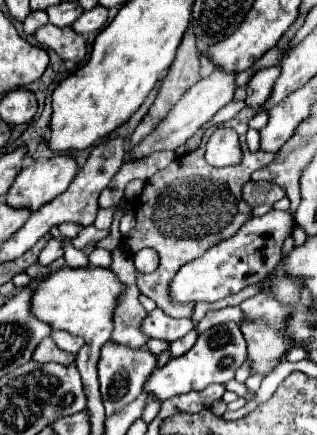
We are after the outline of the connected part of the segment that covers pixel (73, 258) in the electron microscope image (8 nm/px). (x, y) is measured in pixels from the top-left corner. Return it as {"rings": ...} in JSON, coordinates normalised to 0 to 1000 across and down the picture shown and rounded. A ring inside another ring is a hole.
{"rings":[[[186,524],[161,529],[161,543],[180,543],[199,556],[205,607],[227,616],[262,616],[281,607],[281,593],[265,575],[243,575],[224,561],[224,549],[192,543]]]}

